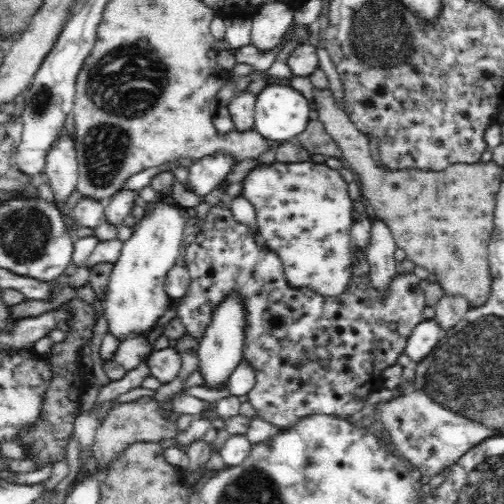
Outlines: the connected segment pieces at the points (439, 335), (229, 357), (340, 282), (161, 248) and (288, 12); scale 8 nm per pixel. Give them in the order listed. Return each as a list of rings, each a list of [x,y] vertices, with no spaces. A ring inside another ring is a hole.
[[[426,319],[417,325],[410,337],[407,339],[405,354],[410,357],[412,365],[420,363],[422,359],[427,358],[437,343],[443,338],[444,330],[436,321]]]
[[[235,294],[232,297],[224,298],[220,306],[216,307],[209,322],[205,334],[201,336],[200,348],[197,351],[197,357],[200,365],[200,377],[204,388],[224,389],[229,388],[230,376],[242,362],[243,345],[245,342],[244,334],[247,326],[247,310],[240,303]]]
[[[278,161],[272,164],[258,163],[258,165],[249,170],[248,174],[240,183],[242,185],[240,196],[248,199],[254,209],[256,228],[258,229],[260,239],[270,250],[276,252],[277,256],[280,257],[281,262],[283,262],[283,267],[285,268],[285,277],[289,284],[292,284],[294,287],[309,286],[309,288],[313,288],[315,292],[319,292],[323,294],[323,296],[328,297],[336,297],[338,294],[342,294],[342,292],[346,290],[346,284],[348,284],[348,278],[350,278],[350,256],[352,256],[352,244],[350,244],[352,238],[344,238],[344,236],[348,236],[348,230],[350,230],[350,226],[352,226],[352,222],[354,222],[354,220],[352,220],[354,206],[352,206],[352,200],[350,200],[348,190],[346,190],[348,186],[346,186],[346,182],[342,180],[342,176],[336,172],[336,169],[328,167],[324,162],[317,163],[314,161],[290,164]]]
[[[156,202],[150,218],[144,218],[138,226],[134,226],[133,235],[123,242],[120,256],[113,262],[103,302],[109,332],[118,341],[147,337],[168,310],[172,298],[165,292],[165,282],[168,271],[183,256],[180,248],[184,238],[182,232],[182,214],[168,204]]]
[[[267,1],[263,3],[258,14],[251,18],[251,44],[260,50],[272,50],[292,28],[294,11],[291,6],[284,1]]]

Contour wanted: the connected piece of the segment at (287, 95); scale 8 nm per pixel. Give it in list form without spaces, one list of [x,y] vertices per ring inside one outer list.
[[[272,80],[257,94],[253,129],[270,142],[296,141],[312,119],[313,115],[306,98],[290,85],[282,85],[278,83],[278,80]]]

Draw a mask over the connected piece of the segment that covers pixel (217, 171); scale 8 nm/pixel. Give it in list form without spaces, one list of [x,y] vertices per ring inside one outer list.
[[[212,155],[192,163],[191,166],[186,168],[189,180],[188,193],[192,193],[199,198],[208,194],[208,192],[212,192],[222,184],[222,180],[226,178],[233,166],[234,161],[226,155]]]

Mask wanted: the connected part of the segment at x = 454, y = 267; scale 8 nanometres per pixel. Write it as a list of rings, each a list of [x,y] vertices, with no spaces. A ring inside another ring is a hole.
[[[315,88],[313,93],[318,108],[318,113],[314,117],[338,143],[344,166],[358,175],[358,180],[354,184],[359,198],[368,206],[373,217],[382,219],[391,228],[398,244],[397,248],[414,254],[407,258],[434,274],[445,294],[459,294],[467,298],[471,308],[483,306],[491,293],[488,245],[493,233],[493,218],[502,182],[503,166],[492,160],[476,164],[456,163],[441,171],[404,168],[399,172],[392,172],[386,167],[376,165],[376,161],[369,153],[366,135],[336,105],[330,90]]]

